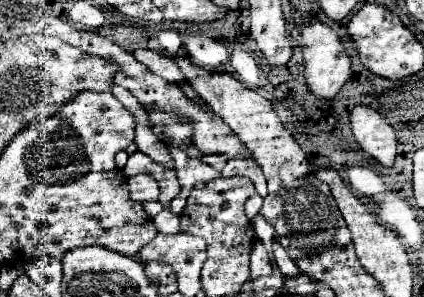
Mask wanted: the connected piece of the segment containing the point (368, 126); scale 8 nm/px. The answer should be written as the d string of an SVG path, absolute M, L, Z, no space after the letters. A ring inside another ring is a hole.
M356 105L352 109L352 133L358 145L374 157L378 163L390 167L398 155L398 139L392 125L368 105Z

